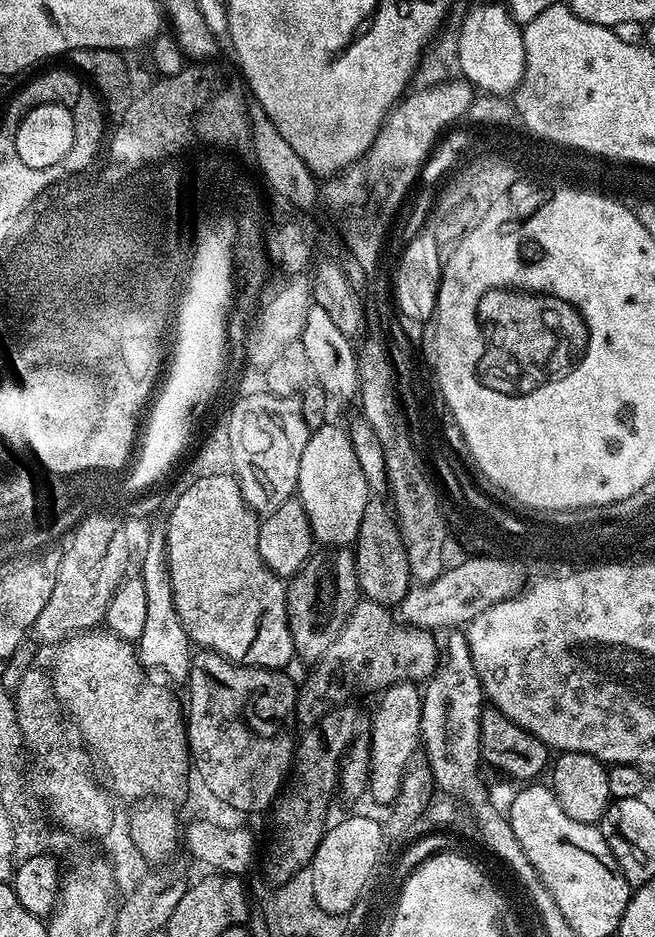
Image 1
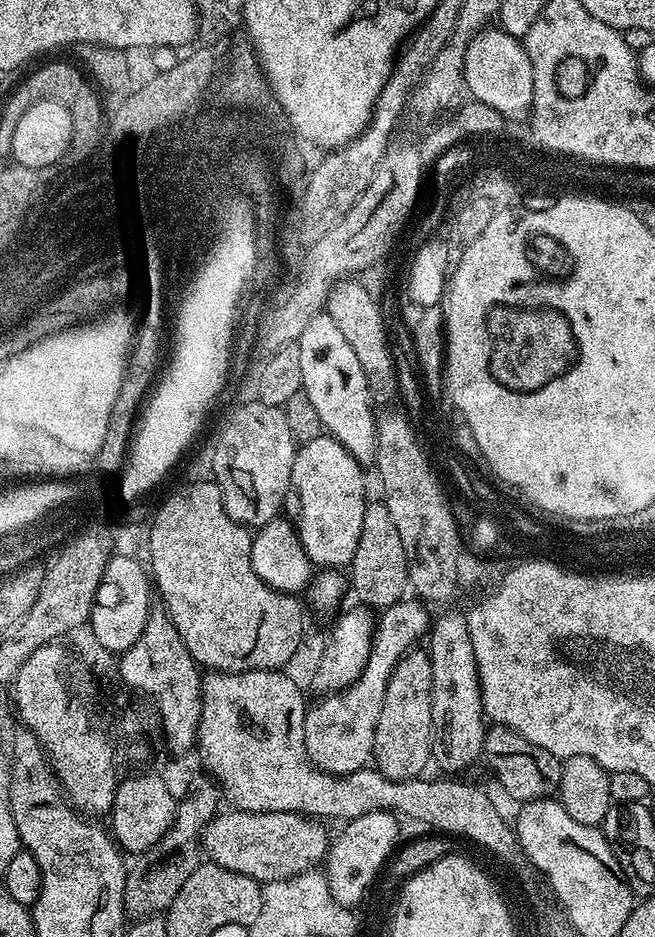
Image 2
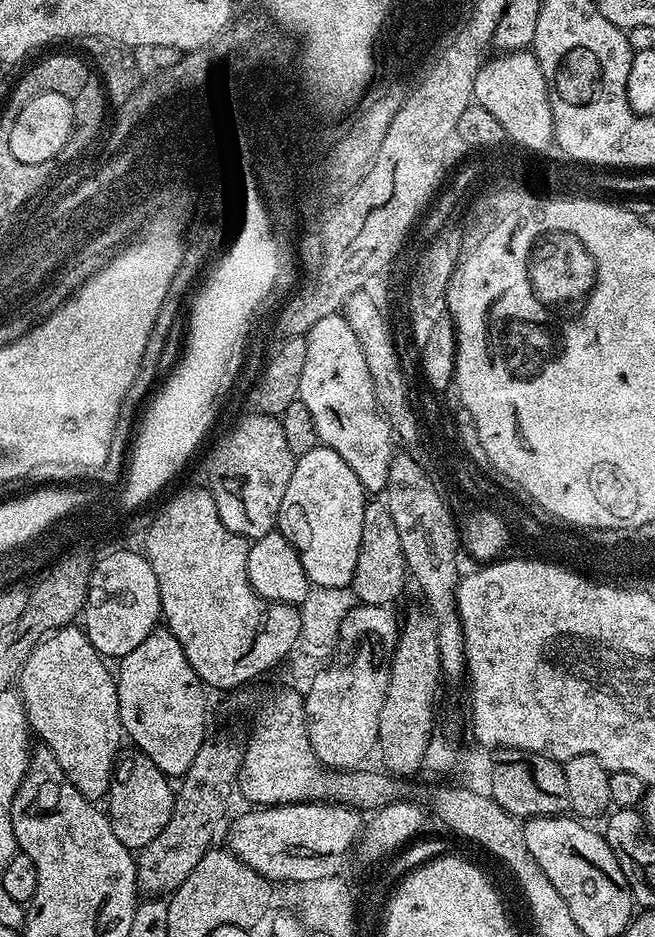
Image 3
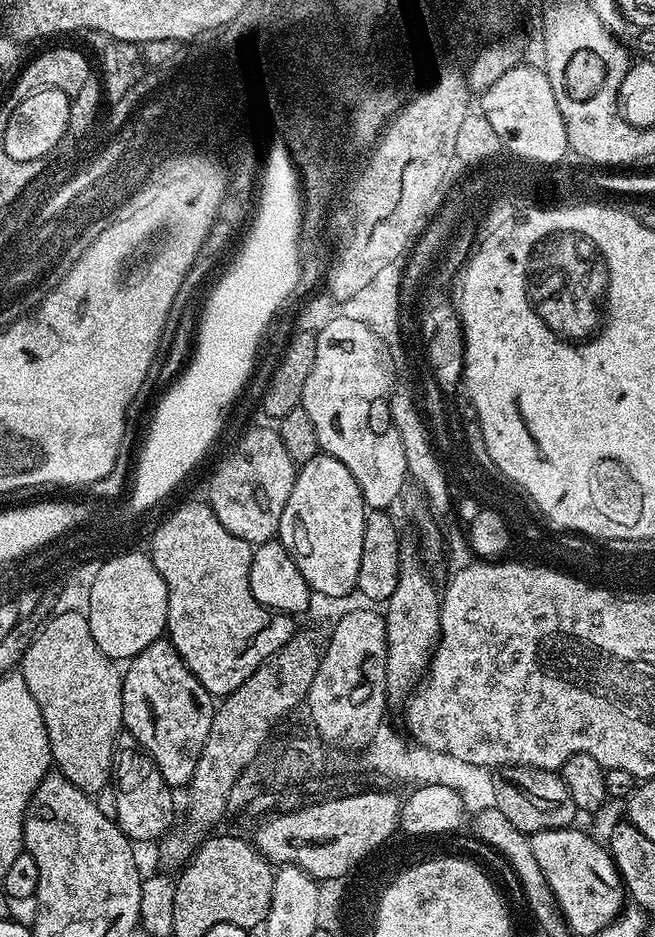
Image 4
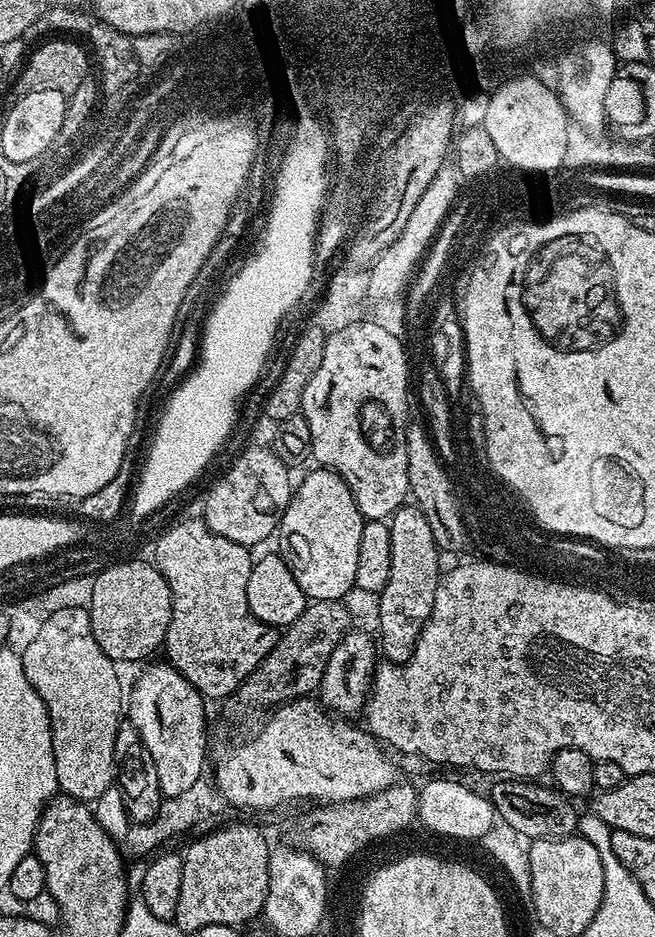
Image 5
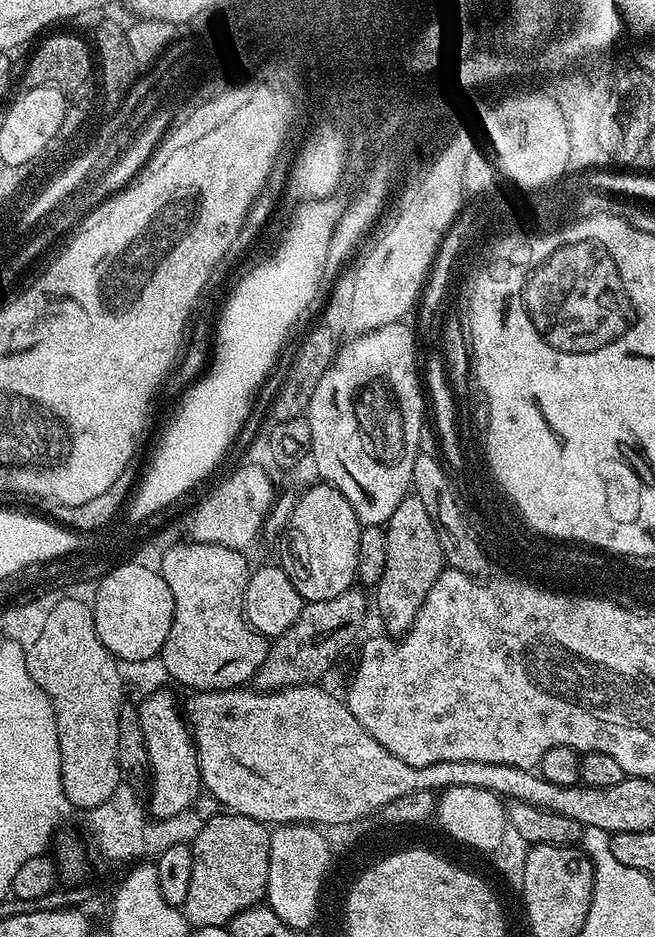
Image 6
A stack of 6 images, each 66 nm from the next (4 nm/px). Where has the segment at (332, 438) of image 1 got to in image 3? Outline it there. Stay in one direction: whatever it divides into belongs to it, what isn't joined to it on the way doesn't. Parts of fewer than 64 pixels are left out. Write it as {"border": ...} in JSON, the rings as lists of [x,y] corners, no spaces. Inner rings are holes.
{"border":[[[318,446],[314,450],[306,450],[306,454],[295,457],[294,467],[290,474],[290,486],[286,486],[286,494],[282,498],[278,531],[291,542],[294,550],[298,550],[298,554],[302,558],[302,570],[306,570],[306,578],[308,579],[309,585],[336,588],[347,588],[351,585],[352,579],[354,578],[354,566],[358,566],[358,546],[362,542],[362,514],[364,513],[365,503],[366,493],[362,482],[358,482],[358,474],[354,474],[354,470],[350,470],[350,466],[346,466],[346,462],[342,459],[342,454],[338,454],[329,448]]]}

